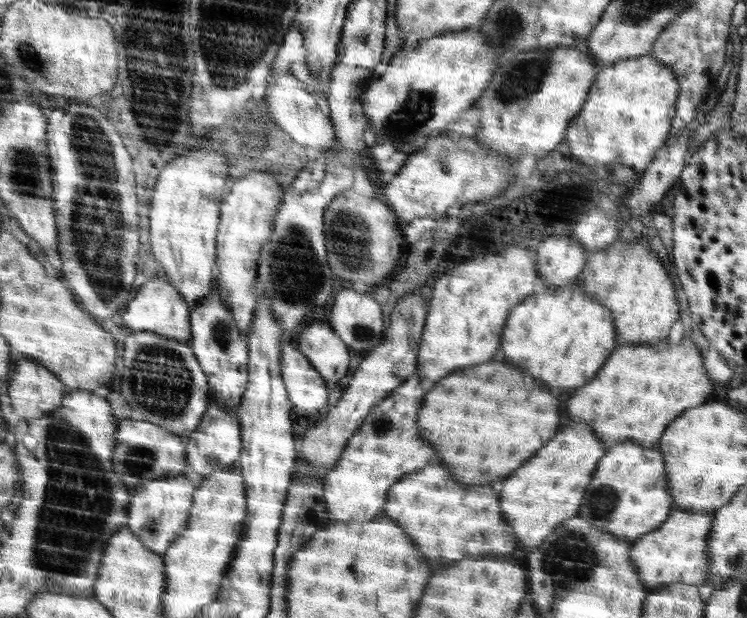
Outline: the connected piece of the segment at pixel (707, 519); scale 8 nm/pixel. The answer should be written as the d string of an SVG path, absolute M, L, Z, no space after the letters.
M674 508L669 518L656 531L634 540L634 546L630 549L630 561L638 570L638 577L648 592L666 587L668 584L680 583L699 587L708 583L710 553L707 540L713 528L715 512L716 510L690 512Z

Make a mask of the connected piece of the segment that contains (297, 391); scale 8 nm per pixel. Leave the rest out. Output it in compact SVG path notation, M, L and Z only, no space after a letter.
M285 344L281 348L281 376L288 390L290 404L303 418L312 419L312 414L322 410L328 400L328 388L320 378L320 372L302 351Z

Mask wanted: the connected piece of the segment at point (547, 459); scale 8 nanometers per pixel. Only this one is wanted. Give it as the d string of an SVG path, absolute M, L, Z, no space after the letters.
M571 422L562 428L552 440L549 440L540 451L534 455L524 466L517 468L512 475L503 479L499 483L500 507L505 523L513 529L513 534L518 542L518 548L512 552L517 557L532 553L532 550L545 543L545 539L553 534L558 524L565 520L576 517L584 502L584 491L589 486L594 474L596 474L597 464L606 454L607 446L595 436L593 430L583 422Z

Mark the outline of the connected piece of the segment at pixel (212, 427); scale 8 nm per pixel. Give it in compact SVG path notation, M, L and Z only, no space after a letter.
M215 404L209 407L207 415L201 419L199 427L186 437L186 472L184 475L192 477L192 471L202 476L202 480L211 472L220 472L233 468L239 459L241 452L241 425L237 414L230 414L225 408Z

